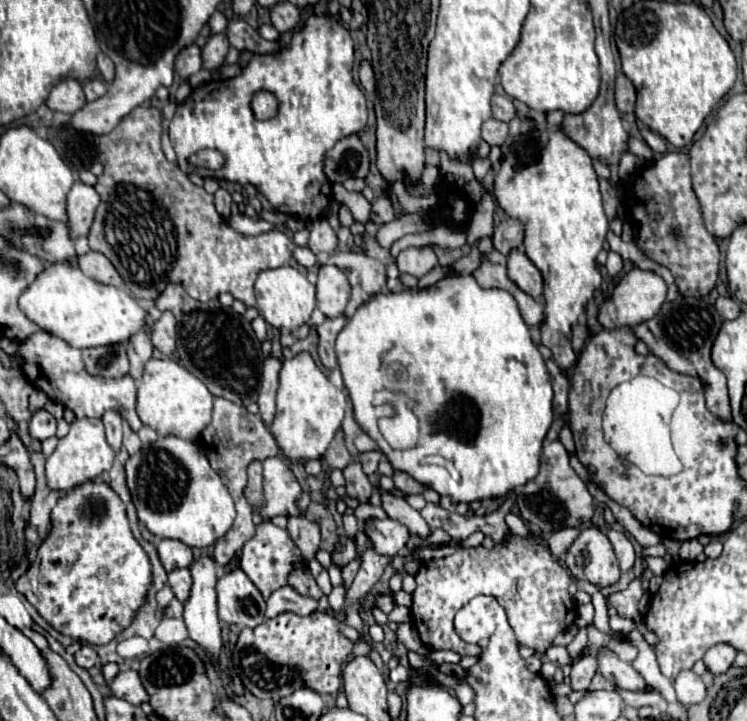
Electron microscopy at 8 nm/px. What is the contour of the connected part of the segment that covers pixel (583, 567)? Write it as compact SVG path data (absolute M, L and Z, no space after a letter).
M589 527L579 533L579 537L567 549L565 563L575 579L589 581L597 587L617 583L621 575L609 539L597 527Z

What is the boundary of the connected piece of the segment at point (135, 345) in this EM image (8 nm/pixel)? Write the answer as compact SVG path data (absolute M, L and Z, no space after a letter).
M145 331L135 333L127 341L127 357L129 357L129 363L131 363L129 375L133 379L141 379L143 367L151 359L151 353L153 353L153 345L151 345L151 339L149 339L149 335Z

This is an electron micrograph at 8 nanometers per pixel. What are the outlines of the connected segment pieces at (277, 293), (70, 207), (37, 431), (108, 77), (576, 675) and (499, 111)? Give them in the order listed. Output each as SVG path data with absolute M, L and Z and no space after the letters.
M283 265L259 273L255 281L255 299L257 299L257 309L261 317L267 321L267 325L285 327L293 331L305 323L311 323L311 313L315 309L315 285L311 285L309 279L299 269Z
M75 181L67 195L67 225L71 239L83 237L89 233L89 227L95 217L95 209L99 205L99 195L93 187Z
M45 409L37 411L29 421L29 433L31 433L31 437L35 437L39 441L53 437L55 435L55 417Z
M99 53L99 55L97 55L97 67L99 67L103 79L105 79L107 83L111 83L113 77L115 77L115 65L113 65L113 61L111 61L105 53Z
M581 655L573 661L571 667L571 687L575 691L579 689L589 689L589 683L593 679L593 675L597 673L597 659L591 655Z
M495 95L491 99L491 109L493 109L493 117L497 121L505 121L509 123L513 117L515 117L515 107L513 107L513 101L509 97L501 97L501 95Z

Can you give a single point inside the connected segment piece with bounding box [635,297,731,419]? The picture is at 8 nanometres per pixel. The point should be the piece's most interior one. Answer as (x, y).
(682, 335)

